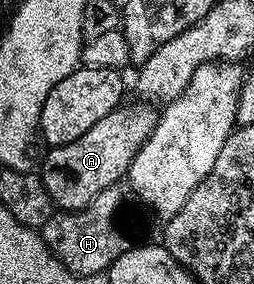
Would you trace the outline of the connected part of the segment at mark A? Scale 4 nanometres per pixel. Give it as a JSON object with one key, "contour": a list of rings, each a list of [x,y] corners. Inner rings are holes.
{"contour":[[[136,101],[136,106],[121,104],[105,120],[97,120],[85,136],[77,136],[73,144],[50,147],[41,158],[41,177],[45,192],[49,192],[51,203],[60,211],[84,210],[101,192],[112,189],[118,178],[122,179],[133,164],[133,156],[149,140],[157,124],[160,111],[146,101]]]}

